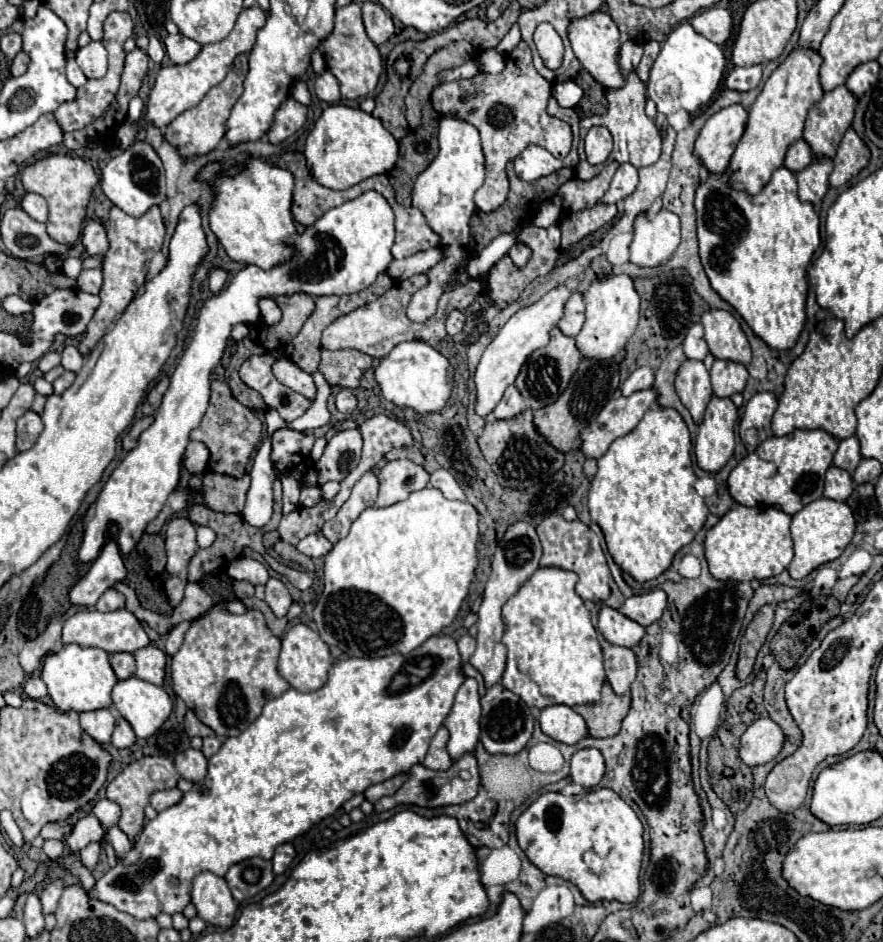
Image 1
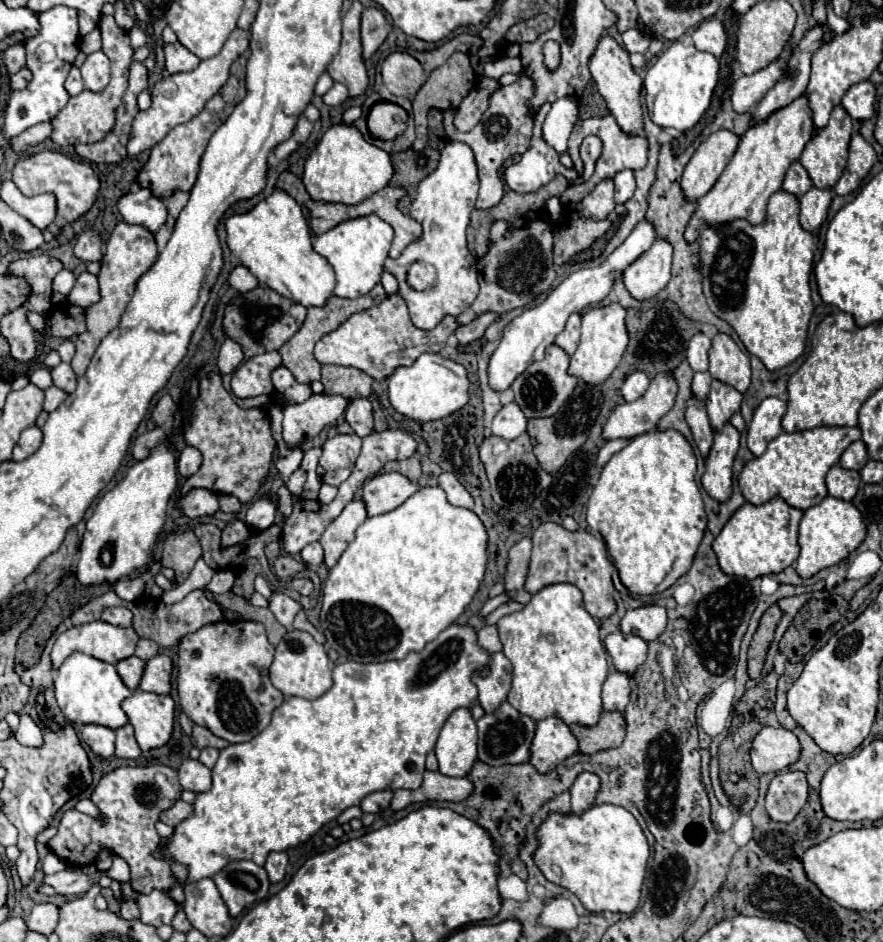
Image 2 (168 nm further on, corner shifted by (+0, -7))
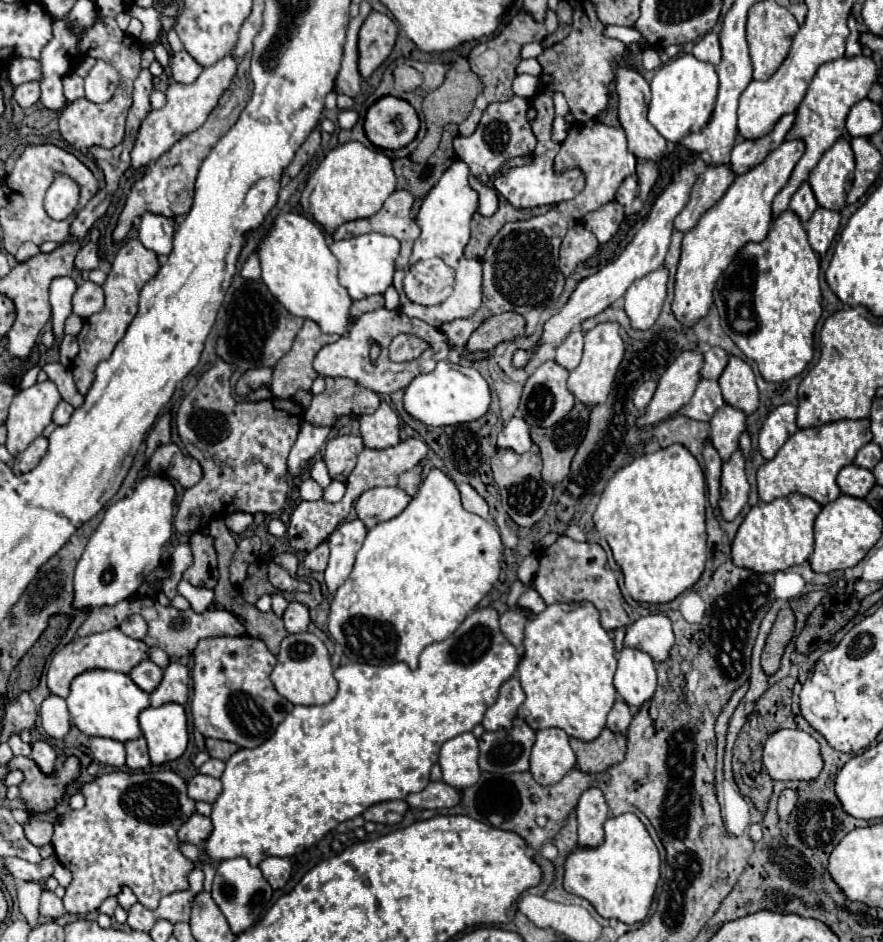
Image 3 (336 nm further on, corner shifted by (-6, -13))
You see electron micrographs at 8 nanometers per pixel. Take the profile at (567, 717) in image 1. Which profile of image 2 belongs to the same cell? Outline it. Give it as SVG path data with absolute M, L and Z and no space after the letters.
M545 718L537 722L531 750L531 764L537 772L551 772L557 764L577 752L577 738L569 726L557 718Z

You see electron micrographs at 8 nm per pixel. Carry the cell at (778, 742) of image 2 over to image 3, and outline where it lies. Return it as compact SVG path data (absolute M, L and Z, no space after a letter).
M779 730L763 748L763 764L773 780L813 780L823 768L819 744L803 730Z

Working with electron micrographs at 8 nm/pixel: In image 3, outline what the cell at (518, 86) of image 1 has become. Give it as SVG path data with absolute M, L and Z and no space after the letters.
M511 98L507 102L495 102L495 104L489 104L487 110L483 112L483 118L477 126L477 130L469 136L469 138L463 138L463 136L457 136L453 140L453 148L455 148L455 154L459 160L467 162L469 166L469 182L471 186L477 190L479 194L479 214L483 216L491 216L495 214L497 206L499 206L499 198L497 198L497 190L491 186L491 178L499 172L499 168L515 158L515 156L527 156L527 154L533 154L535 150L535 136L531 132L531 124L527 124L527 108L529 108L529 100L527 98Z

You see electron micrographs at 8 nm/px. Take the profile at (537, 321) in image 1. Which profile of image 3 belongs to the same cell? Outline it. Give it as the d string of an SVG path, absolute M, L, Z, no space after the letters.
M685 164L681 168L681 172L675 176L675 180L665 188L665 192L657 198L657 202L653 204L649 216L647 216L647 222L641 226L641 230L633 236L633 240L627 244L627 248L619 254L617 260L609 262L603 270L583 278L577 288L573 290L573 294L569 296L569 300L563 304L563 308L553 314L545 326L543 326L543 334L537 342L535 348L527 348L527 350L515 350L513 354L513 366L515 368L529 368L529 364L533 362L535 354L537 354L537 348L543 346L543 344L551 344L551 346L559 346L563 342L563 338L567 338L567 334L575 328L581 326L583 320L587 318L593 318L597 316L599 312L603 312L607 306L611 306L615 300L619 300L627 288L631 286L633 280L637 278L643 278L645 274L657 270L659 266L663 266L663 260L665 260L665 254L667 254L667 248L669 248L669 242L671 242L671 232L673 232L673 220L675 216L683 210L683 206L687 204L689 200L689 192L691 192L691 186L695 184L695 174L691 170L689 164Z

